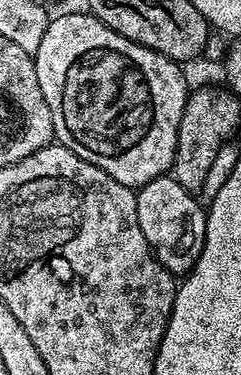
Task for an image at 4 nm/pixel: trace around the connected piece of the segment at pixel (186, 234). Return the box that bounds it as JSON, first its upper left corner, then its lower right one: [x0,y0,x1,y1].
[136,174,206,278]

